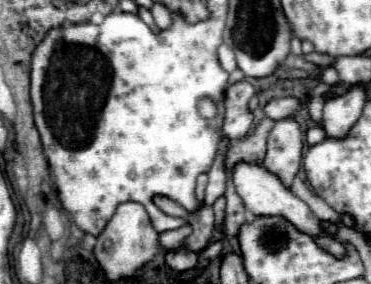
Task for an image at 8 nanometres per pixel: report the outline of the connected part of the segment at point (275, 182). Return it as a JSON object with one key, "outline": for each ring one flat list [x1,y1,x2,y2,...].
{"outline":[[239,162,233,170,233,182,237,188,237,194,243,198,245,208,257,216,281,216,285,220,289,220,299,232,305,232,309,236,313,236,313,240,317,240,319,248,325,248,325,252,329,252,331,256,345,256,345,246,335,240,333,236,329,236,323,228,319,218,309,210,309,206,299,200,287,186,281,184,281,180,277,176,273,176,271,172,267,172,261,164,245,164]]}

